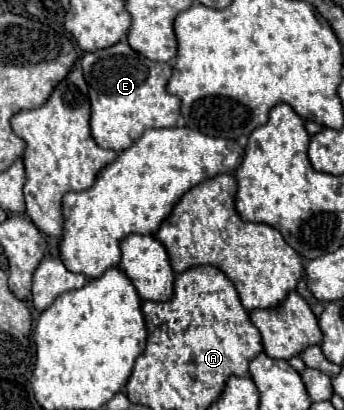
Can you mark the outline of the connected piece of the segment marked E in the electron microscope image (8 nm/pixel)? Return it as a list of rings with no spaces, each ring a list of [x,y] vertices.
[[[118,42],[106,50],[88,52],[82,56],[80,66],[88,82],[88,96],[92,102],[92,136],[98,146],[122,152],[130,148],[136,138],[148,128],[172,128],[180,118],[180,98],[166,92],[166,84],[172,76],[168,62],[154,62],[140,52],[132,50],[126,42]]]

